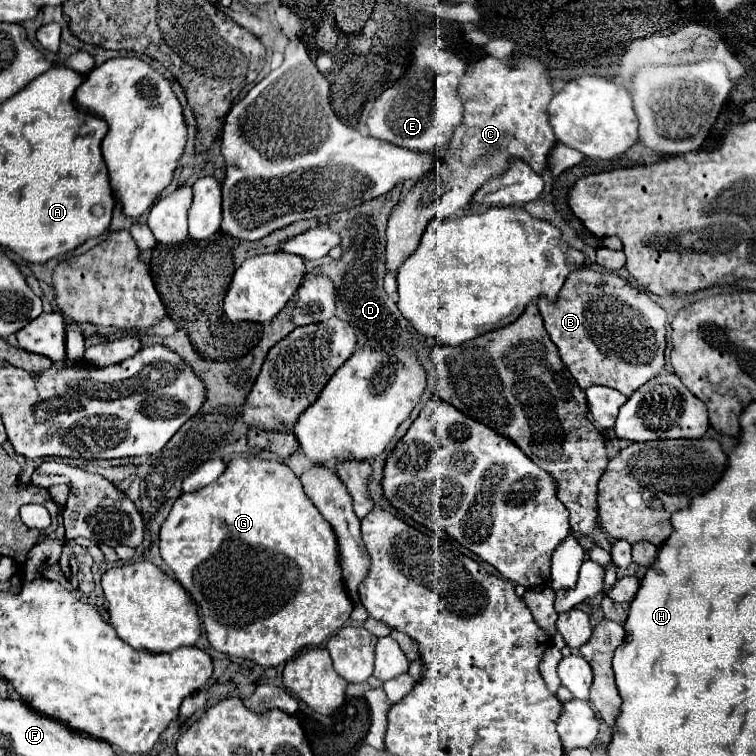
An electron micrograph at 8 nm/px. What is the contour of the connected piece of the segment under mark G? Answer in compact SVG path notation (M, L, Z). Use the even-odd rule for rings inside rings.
M236 457L216 483L196 493L182 493L162 523L160 553L198 603L210 645L216 651L252 659L264 667L276 667L300 649L320 645L348 621L354 609L342 585L332 527L306 497L294 471L278 459Z

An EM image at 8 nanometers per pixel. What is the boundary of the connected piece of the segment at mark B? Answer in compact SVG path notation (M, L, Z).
M580 267L568 275L556 303L538 299L538 309L562 361L582 389L606 385L628 397L664 369L666 311L616 273Z

